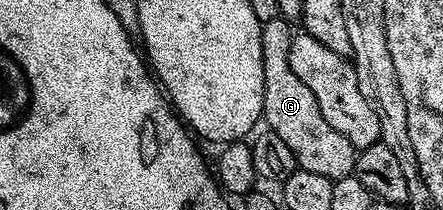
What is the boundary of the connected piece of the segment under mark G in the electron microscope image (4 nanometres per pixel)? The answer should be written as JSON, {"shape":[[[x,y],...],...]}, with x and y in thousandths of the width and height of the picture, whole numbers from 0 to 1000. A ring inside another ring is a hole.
{"shape":[[[621,86],[594,110],[587,133],[591,171],[591,362],[596,367],[596,533],[594,576],[603,614],[616,619],[634,667],[664,724],[670,795],[691,819],[718,819],[718,838],[736,838],[752,857],[783,848],[804,805],[806,714],[761,629],[745,610],[736,552],[727,552],[727,514],[718,514],[718,476],[709,476],[709,438],[673,381],[664,324],[655,324],[655,210],[664,157],[661,110],[641,86]]]}

